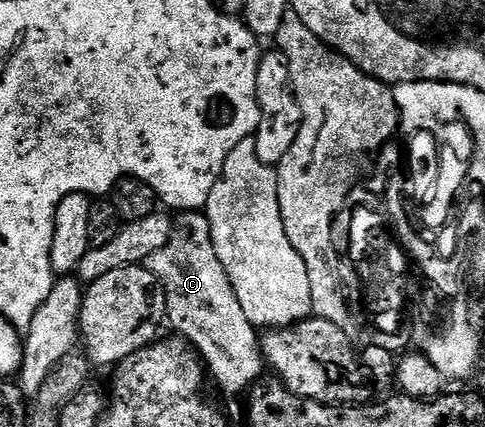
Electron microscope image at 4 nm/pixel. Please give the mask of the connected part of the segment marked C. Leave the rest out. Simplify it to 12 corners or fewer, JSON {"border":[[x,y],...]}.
{"border":[[188,210],[145,263],[166,321],[227,390],[265,371],[257,328]]}

